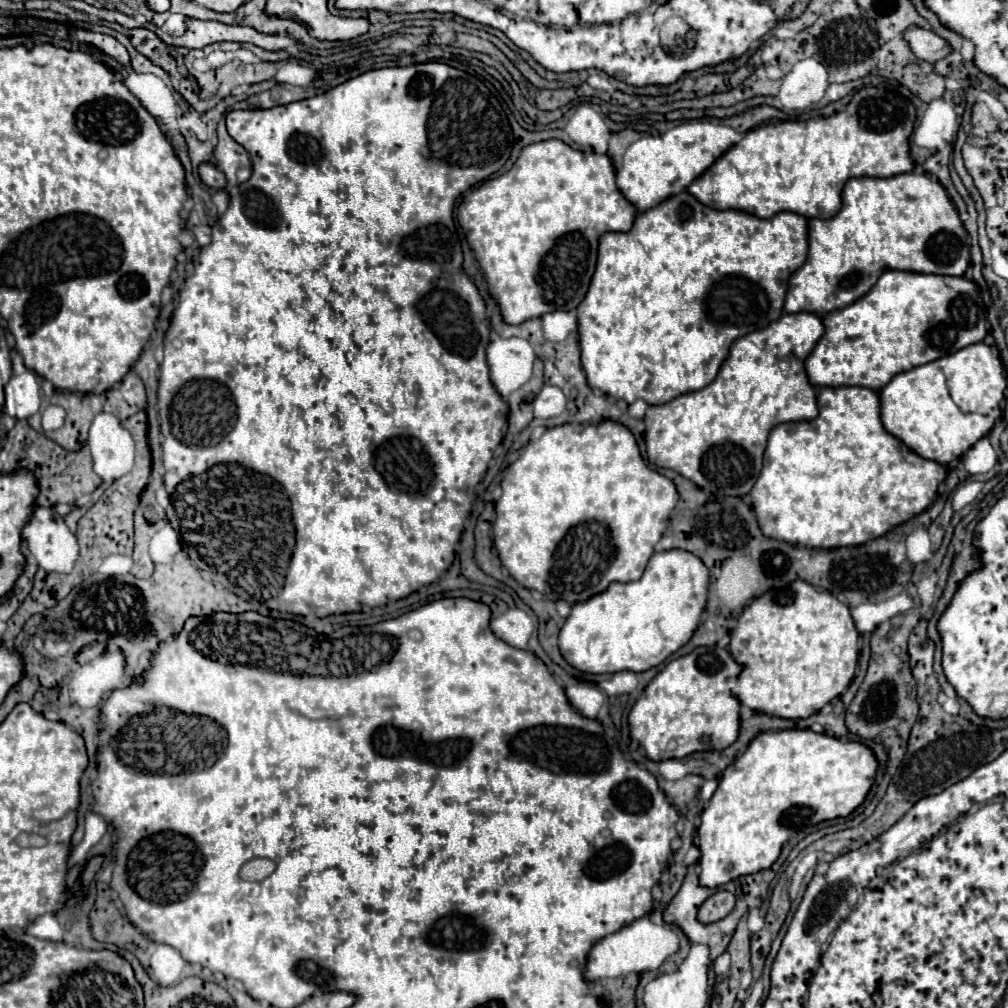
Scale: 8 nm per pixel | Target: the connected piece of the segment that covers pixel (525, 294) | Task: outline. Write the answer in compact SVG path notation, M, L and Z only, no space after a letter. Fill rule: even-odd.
M544 140L526 146L506 174L482 182L458 206L458 222L508 324L522 324L554 310L578 308L596 270L598 238L606 232L628 232L634 220L636 208L618 190L610 156L586 154L562 140Z

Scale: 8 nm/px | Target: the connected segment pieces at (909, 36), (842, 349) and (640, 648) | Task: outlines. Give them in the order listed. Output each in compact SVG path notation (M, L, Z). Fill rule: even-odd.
M912 26L906 30L904 38L910 44L912 52L920 60L926 60L926 62L938 62L952 52L952 46L944 38L940 38L938 34L934 34L932 30L926 30L926 28Z
M886 270L866 296L824 316L826 330L806 360L806 372L814 386L864 386L882 390L900 372L908 372L944 354L954 354L970 344L982 342L988 334L986 324L986 306L972 280L966 280L964 276Z
M688 550L656 552L642 578L636 582L612 582L604 592L586 602L576 602L560 630L560 652L580 672L644 672L662 664L680 650L696 628L706 608L710 570Z

